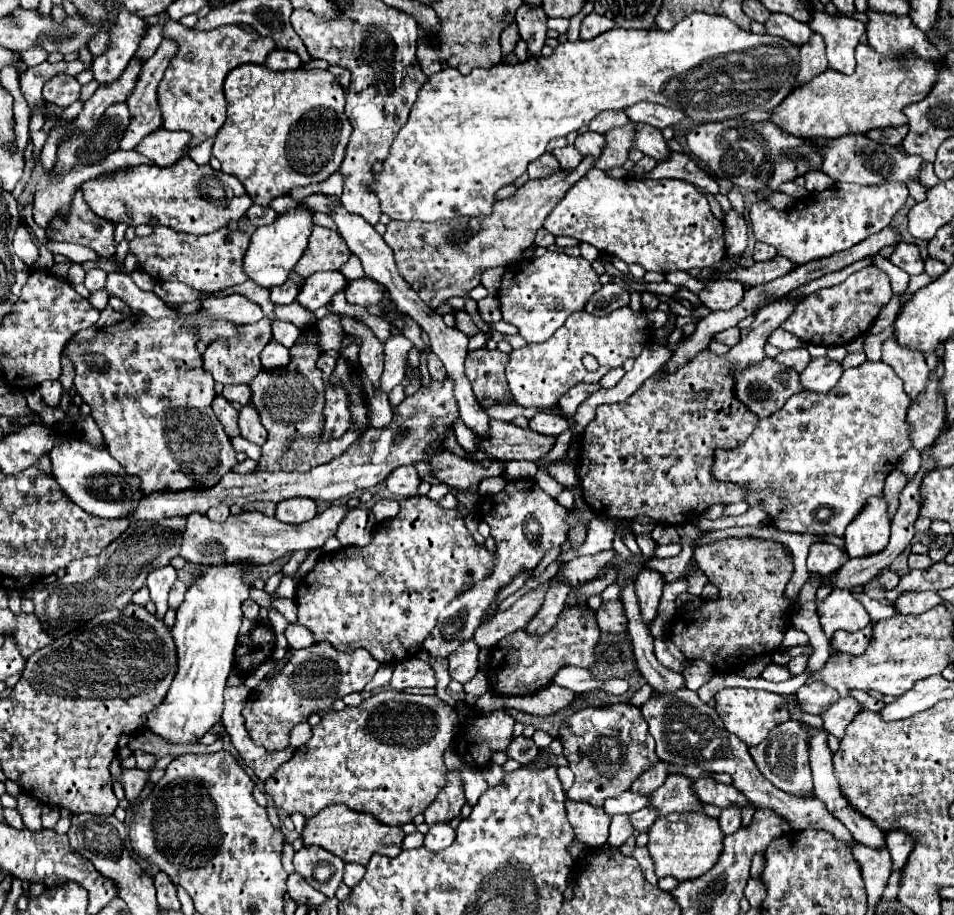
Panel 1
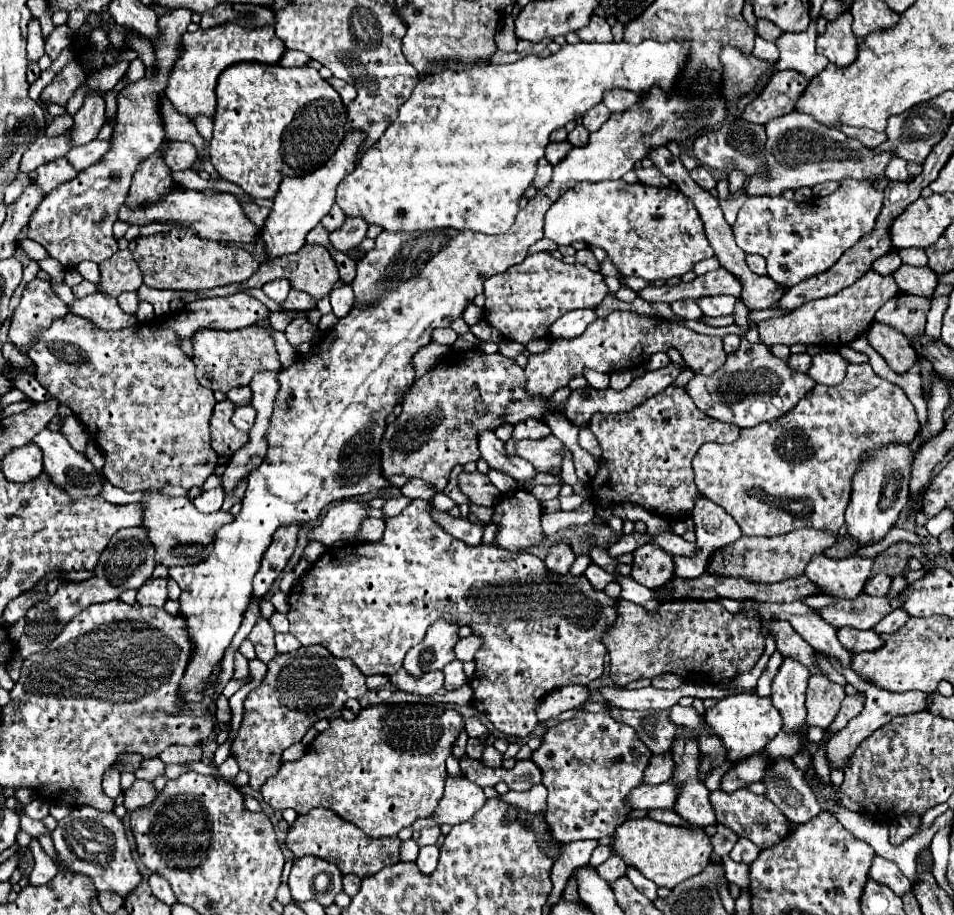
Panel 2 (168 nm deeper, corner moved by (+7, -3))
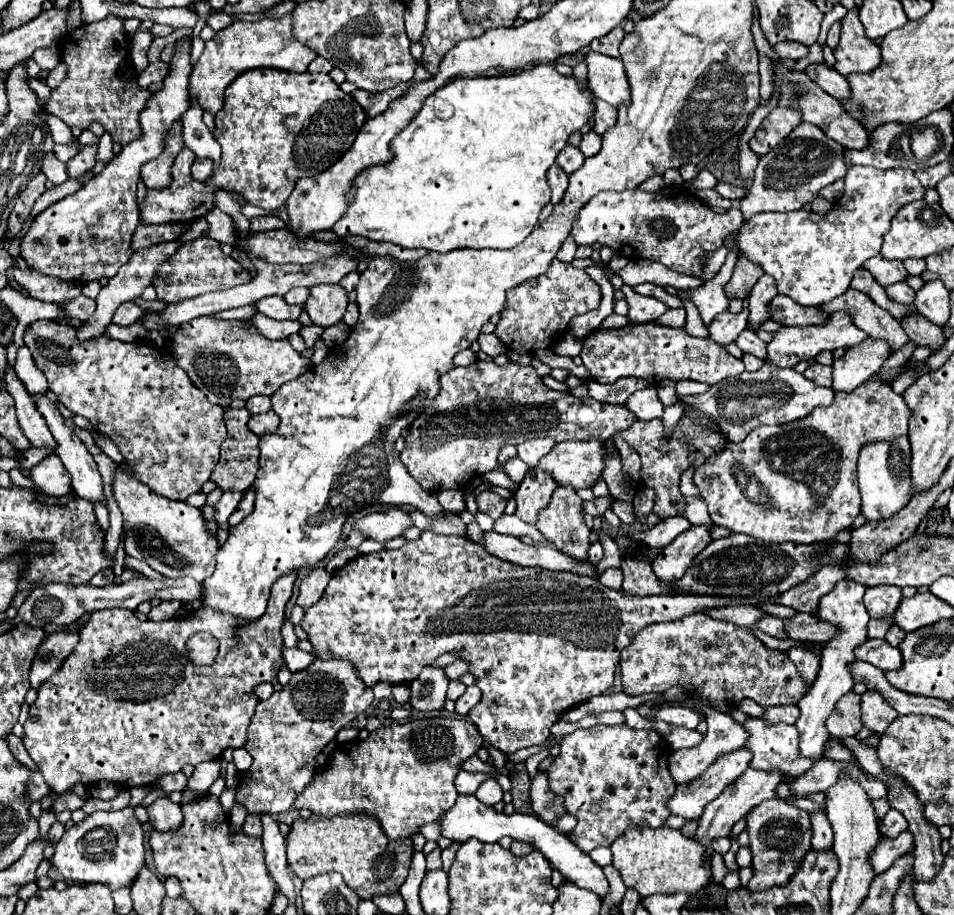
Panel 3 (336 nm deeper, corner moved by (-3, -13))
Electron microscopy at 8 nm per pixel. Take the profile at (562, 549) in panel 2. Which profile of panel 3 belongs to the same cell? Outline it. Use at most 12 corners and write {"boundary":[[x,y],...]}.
{"boundary":[[558,487],[536,529],[562,553],[588,561],[582,499]]}

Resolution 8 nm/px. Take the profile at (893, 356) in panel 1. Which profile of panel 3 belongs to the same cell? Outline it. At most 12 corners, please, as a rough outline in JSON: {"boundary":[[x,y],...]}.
{"boundary":[[862,291],[828,301],[826,313],[852,309],[856,327],[892,353],[910,343],[902,325]]}

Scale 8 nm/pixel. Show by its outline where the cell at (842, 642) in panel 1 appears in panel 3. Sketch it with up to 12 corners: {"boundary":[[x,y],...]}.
{"boundary":[[884,639],[854,649],[858,661],[882,671],[900,669],[902,655]]}

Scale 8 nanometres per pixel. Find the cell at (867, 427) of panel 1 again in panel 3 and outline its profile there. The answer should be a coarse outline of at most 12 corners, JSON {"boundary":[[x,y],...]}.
{"boundary":[[868,379],[760,427],[694,483],[714,525],[816,543],[860,513],[856,461],[912,411]]}

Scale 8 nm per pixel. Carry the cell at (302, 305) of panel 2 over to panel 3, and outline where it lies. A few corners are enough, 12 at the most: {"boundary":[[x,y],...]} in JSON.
{"boundary":[[264,297],[256,309],[272,319],[300,319],[304,307]]}

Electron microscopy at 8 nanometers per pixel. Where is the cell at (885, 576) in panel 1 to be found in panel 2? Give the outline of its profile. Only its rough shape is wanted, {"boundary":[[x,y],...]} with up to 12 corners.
{"boundary":[[876,573],[866,581],[864,591],[872,597],[884,597],[892,579]]}

